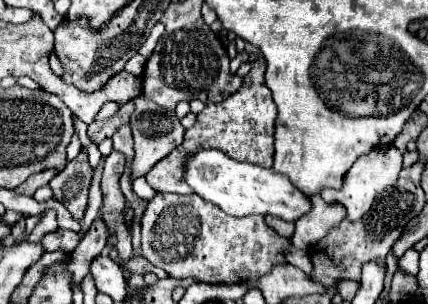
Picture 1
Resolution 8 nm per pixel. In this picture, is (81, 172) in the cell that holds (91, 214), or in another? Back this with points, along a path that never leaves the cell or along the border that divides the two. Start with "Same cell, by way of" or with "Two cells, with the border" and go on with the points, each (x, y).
Two cells, with the border (80, 222), (85, 217), (85, 212), (88, 206), (88, 193), (91, 187), (94, 170)

